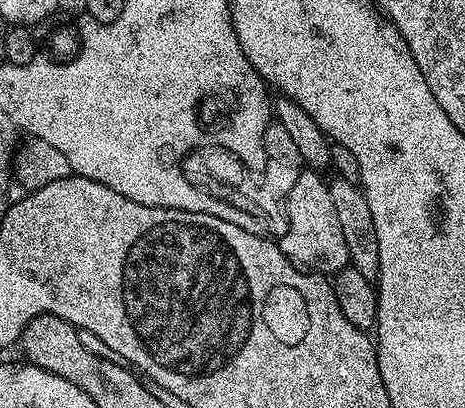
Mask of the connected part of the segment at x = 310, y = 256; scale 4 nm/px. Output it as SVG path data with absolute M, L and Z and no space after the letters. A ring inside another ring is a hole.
M306 169L302 171L299 181L291 185L287 196L289 224L285 227L285 236L279 239L279 246L294 267L306 273L333 277L338 271L350 266L349 253L343 237L343 225L339 223L334 202L331 201L329 183L317 175L320 174L316 170Z

